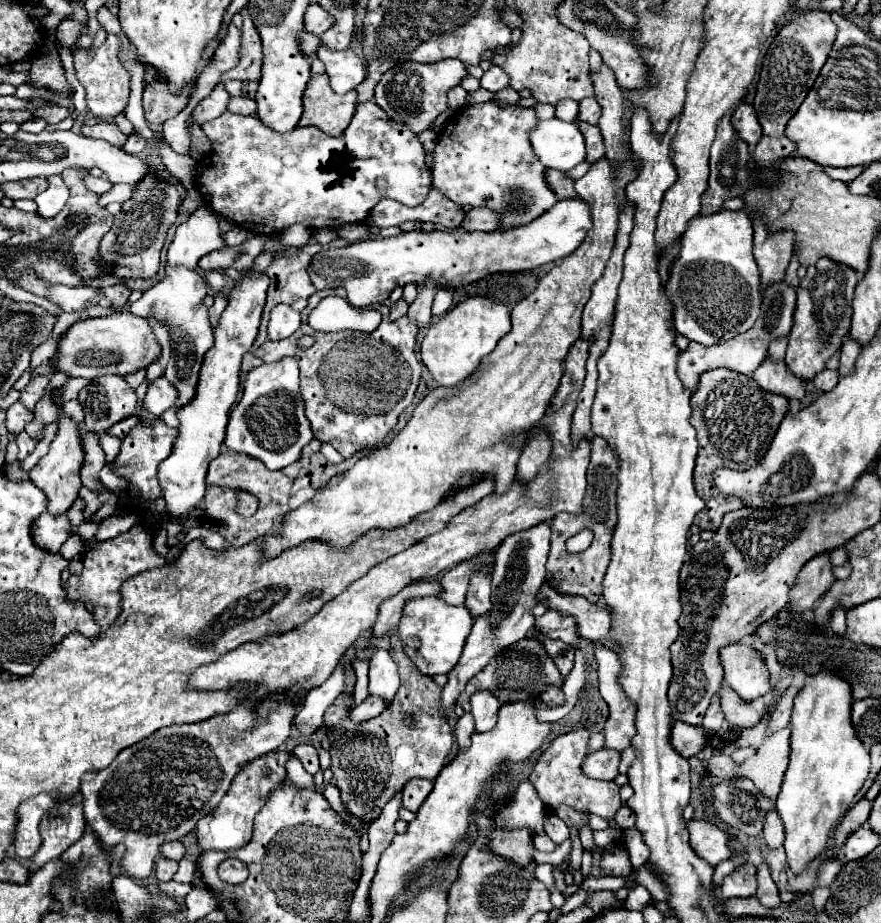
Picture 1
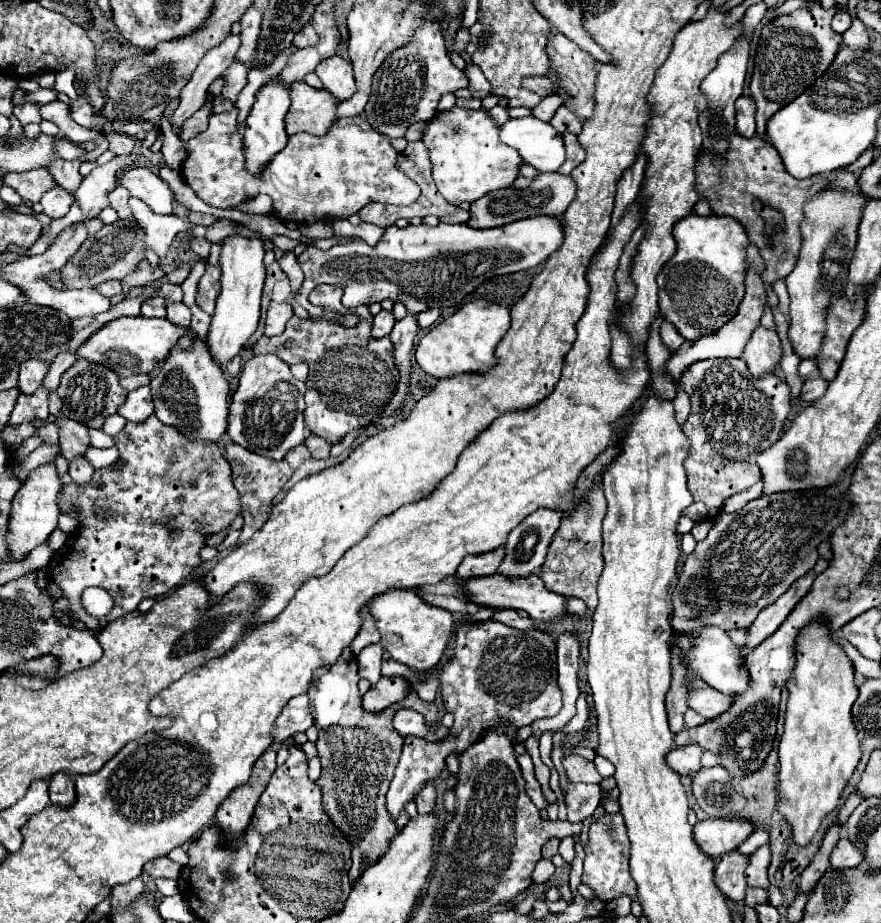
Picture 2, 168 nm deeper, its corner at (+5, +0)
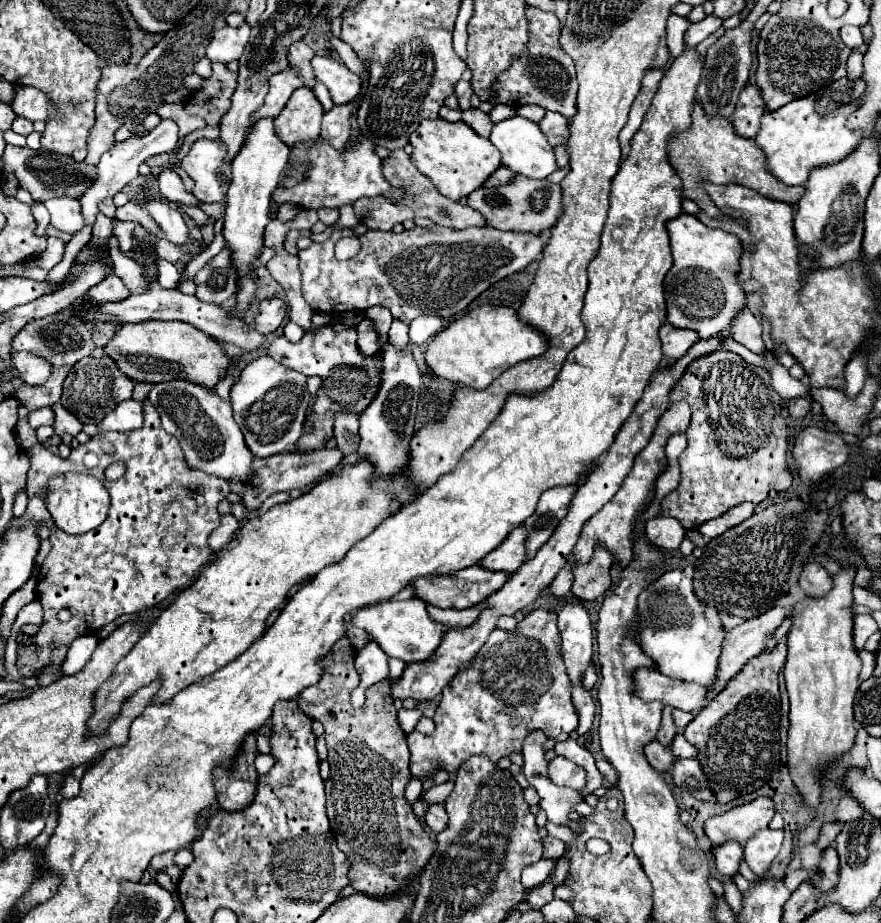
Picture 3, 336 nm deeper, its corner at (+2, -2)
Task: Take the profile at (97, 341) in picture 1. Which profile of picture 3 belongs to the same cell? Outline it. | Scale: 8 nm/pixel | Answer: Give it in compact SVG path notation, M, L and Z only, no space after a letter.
M142 321L134 325L122 325L106 343L104 353L114 359L126 377L146 383L188 379L206 387L214 387L230 367L230 357L210 335L182 321Z

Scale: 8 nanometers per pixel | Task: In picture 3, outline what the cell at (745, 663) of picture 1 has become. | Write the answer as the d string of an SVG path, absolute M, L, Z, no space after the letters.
M666 571L638 597L640 635L638 641L644 653L658 665L658 671L698 685L710 687L718 673L718 657L722 653L722 639L726 635L718 611L704 607L694 591L692 579L684 577L682 571Z

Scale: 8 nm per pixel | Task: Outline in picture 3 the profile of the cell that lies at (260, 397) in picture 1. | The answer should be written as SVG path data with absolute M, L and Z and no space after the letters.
M268 355L258 357L242 369L238 381L232 385L230 401L234 419L254 457L270 457L284 453L286 449L296 449L296 443L304 433L306 409L310 403L306 375L280 365Z

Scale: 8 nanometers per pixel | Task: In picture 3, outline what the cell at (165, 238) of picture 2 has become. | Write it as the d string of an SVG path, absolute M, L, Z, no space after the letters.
M156 257L156 267L158 267L158 283L166 289L172 289L180 279L178 269L170 261L160 259L160 257Z

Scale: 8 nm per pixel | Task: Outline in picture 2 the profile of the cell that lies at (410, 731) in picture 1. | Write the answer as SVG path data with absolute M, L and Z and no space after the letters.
M345 647L333 667L315 673L307 697L313 723L319 729L317 751L323 773L317 783L323 789L325 811L343 837L359 847L361 859L365 859L367 865L373 865L385 855L391 839L399 833L385 807L385 795L403 747L403 737L393 729L393 715L399 709L415 709L431 727L439 721L439 709L437 703L423 703L417 693L409 693L403 701L385 711L367 713L361 705L358 687L361 678L355 662L351 649Z

